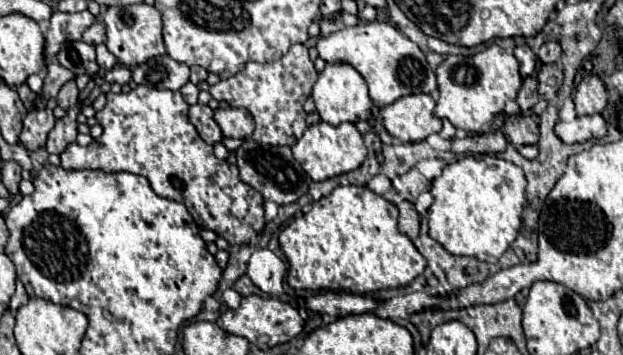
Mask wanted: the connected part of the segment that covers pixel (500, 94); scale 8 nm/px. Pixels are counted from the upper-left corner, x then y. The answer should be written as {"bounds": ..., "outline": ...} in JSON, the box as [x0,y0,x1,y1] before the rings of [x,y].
{"bounds":[433,44,523,134],"outline":[[[497,44],[475,54],[467,64],[463,56],[445,56],[435,70],[439,100],[433,110],[437,118],[447,118],[457,130],[475,134],[481,132],[497,114],[503,112],[507,100],[515,100],[523,80],[513,54],[507,54]]]}

